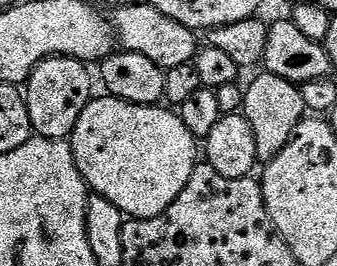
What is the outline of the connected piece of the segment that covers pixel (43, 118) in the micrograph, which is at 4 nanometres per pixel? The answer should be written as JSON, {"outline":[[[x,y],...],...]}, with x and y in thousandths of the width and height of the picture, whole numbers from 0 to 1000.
{"outline":[[[142,211],[136,226],[125,226],[101,256],[92,286],[80,297],[74,357],[86,398],[92,492],[104,511],[145,519],[148,526],[199,526],[208,515],[214,489],[228,474],[228,444],[240,444],[252,398],[276,372],[276,346],[270,346],[270,286],[276,301],[276,271],[273,259],[267,271],[258,256],[267,252],[249,229],[220,226],[202,211]]]}

